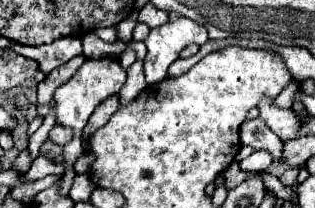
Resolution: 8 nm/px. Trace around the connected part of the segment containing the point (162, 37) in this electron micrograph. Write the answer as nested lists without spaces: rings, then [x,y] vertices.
[[[172,19],[160,27],[150,29],[146,39],[148,55],[144,59],[146,83],[154,85],[166,77],[166,69],[180,57],[180,51],[190,45],[204,45],[208,31],[200,23],[188,23],[188,19]]]

